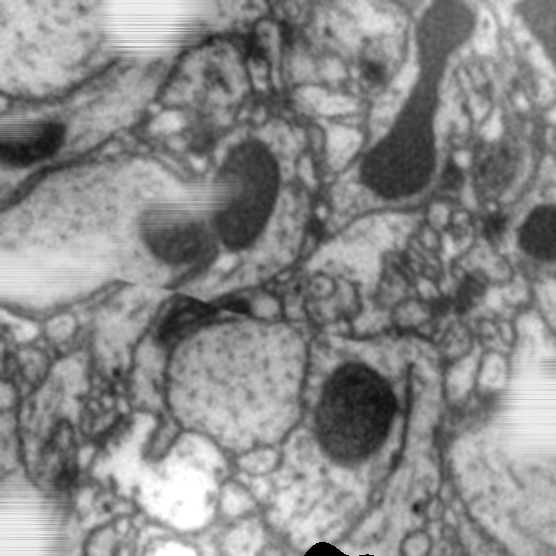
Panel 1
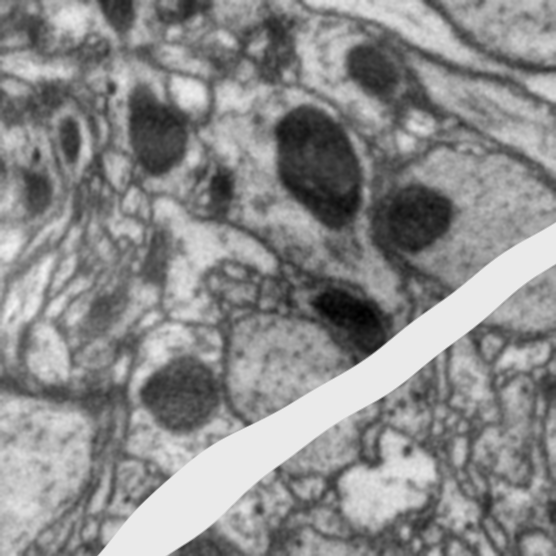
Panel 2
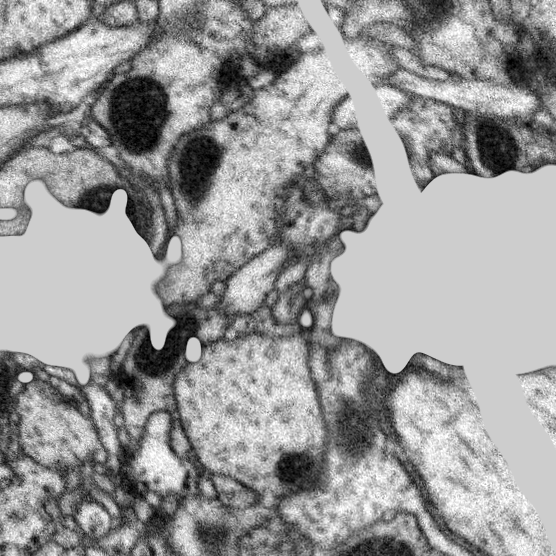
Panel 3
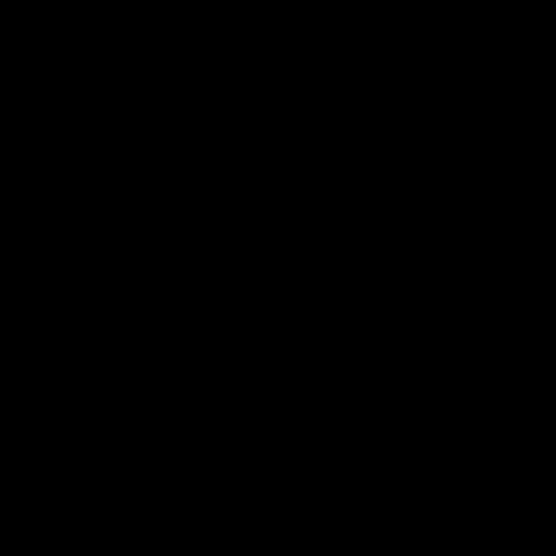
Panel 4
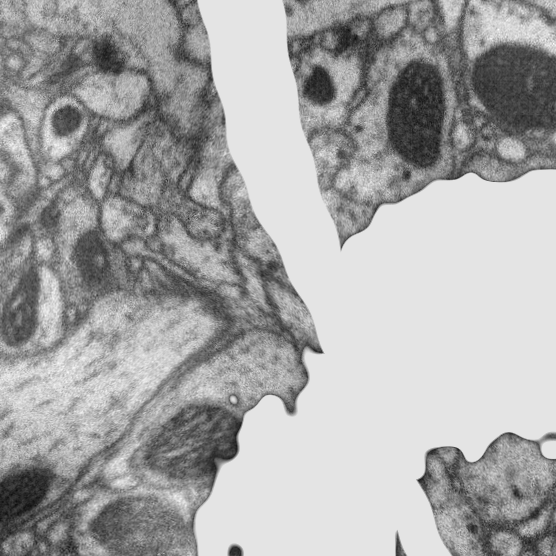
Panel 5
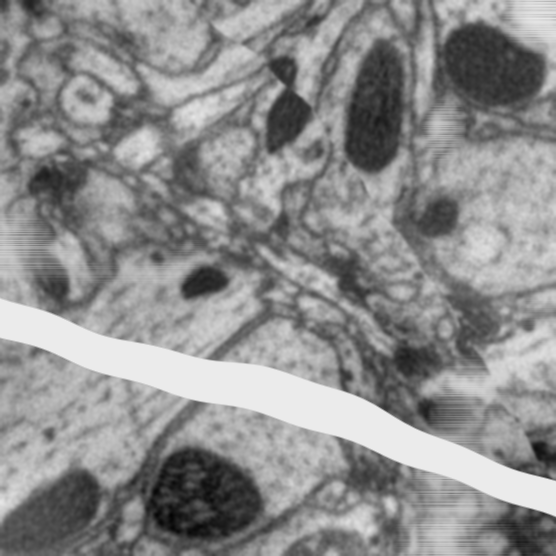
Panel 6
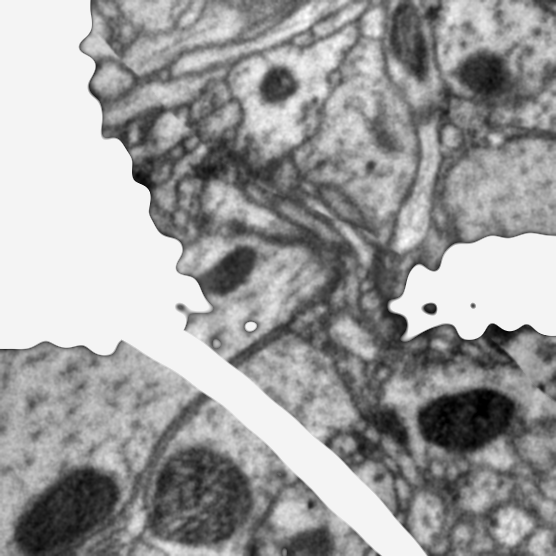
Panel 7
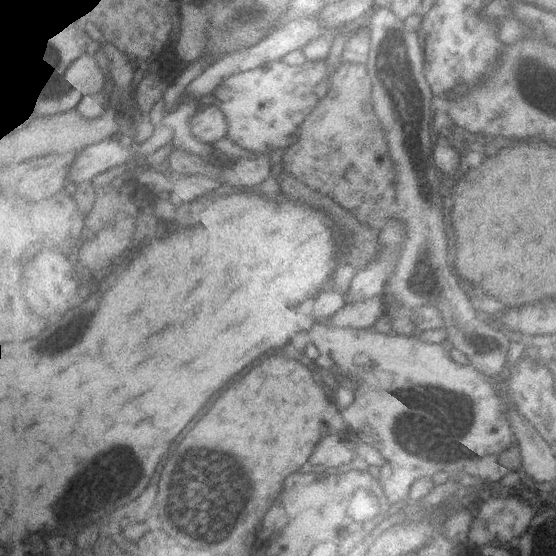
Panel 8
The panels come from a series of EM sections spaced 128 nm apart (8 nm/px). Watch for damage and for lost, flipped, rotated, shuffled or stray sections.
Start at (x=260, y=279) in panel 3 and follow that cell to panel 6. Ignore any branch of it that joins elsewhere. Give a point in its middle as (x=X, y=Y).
(x=312, y=307)

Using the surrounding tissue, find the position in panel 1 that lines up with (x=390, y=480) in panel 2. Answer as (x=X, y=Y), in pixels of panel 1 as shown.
(x=160, y=456)

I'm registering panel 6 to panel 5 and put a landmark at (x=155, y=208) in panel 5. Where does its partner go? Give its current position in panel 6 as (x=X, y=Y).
(x=215, y=199)

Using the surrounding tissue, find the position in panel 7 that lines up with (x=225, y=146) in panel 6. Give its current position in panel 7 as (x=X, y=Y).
(x=206, y=112)

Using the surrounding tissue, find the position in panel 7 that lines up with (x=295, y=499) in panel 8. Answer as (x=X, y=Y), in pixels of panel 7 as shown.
(x=288, y=517)

